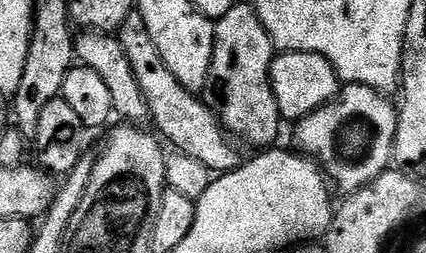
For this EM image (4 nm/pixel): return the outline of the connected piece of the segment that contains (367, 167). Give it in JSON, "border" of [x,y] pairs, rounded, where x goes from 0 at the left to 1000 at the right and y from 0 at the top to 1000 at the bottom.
{"border":[[[833,324],[805,336],[791,387],[732,443],[697,486],[700,561],[707,605],[725,617],[765,676],[768,708],[803,759],[829,759],[854,743],[873,711],[883,711],[906,672],[918,668],[925,640],[925,573],[934,518],[934,435],[913,403],[908,375],[894,356],[876,356],[871,340],[847,340]]]}

